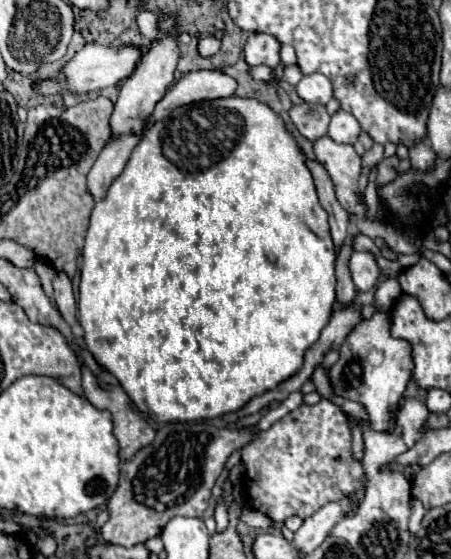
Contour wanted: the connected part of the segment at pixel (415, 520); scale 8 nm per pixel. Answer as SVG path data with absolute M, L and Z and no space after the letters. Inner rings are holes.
M413 500L413 502L411 502L411 520L409 520L409 532L411 532L411 536L415 536L417 528L421 526L423 516L425 516L423 504L421 504L419 500Z

